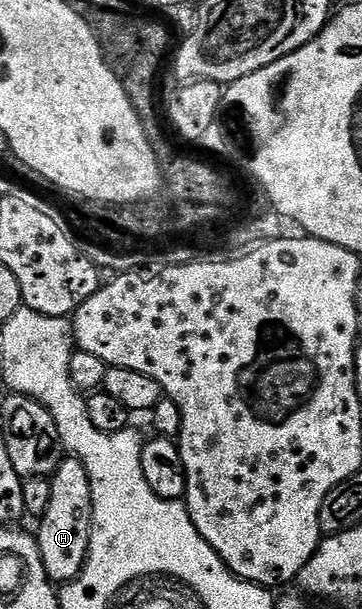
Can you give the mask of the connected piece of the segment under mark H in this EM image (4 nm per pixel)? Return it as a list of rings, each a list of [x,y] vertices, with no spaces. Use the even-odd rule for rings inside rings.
[[[65,457],[49,479],[49,484],[51,502],[47,505],[47,513],[39,516],[38,523],[41,524],[35,530],[35,538],[50,580],[64,585],[79,577],[85,567],[85,558],[89,556],[89,534],[93,528],[91,481],[87,477],[87,469],[79,460]]]

